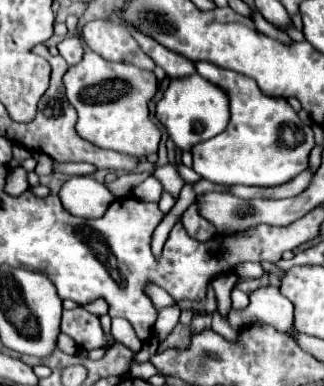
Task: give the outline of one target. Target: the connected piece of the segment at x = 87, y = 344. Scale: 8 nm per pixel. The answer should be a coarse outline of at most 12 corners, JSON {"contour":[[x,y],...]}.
{"contour":[[81,305],[63,311],[61,331],[85,351],[109,341]]}

